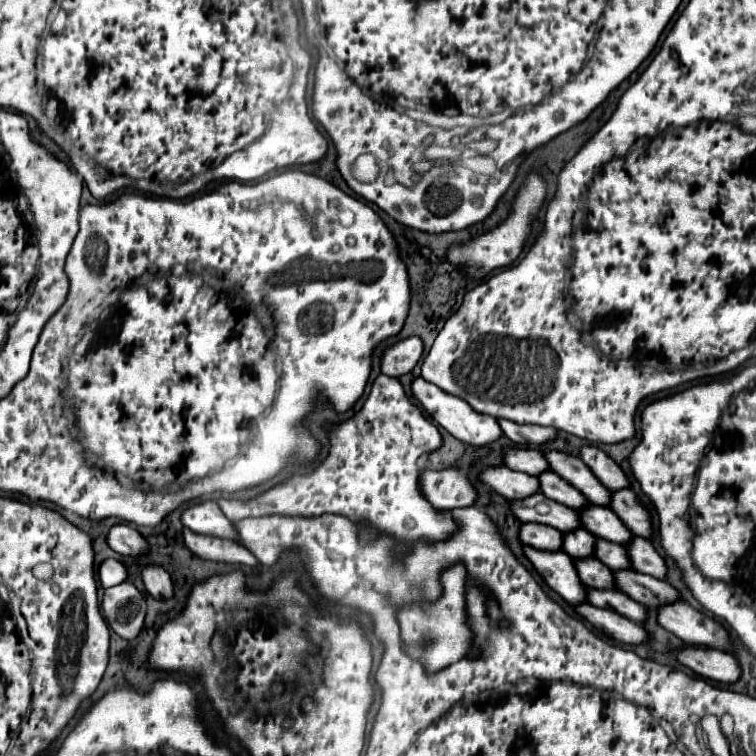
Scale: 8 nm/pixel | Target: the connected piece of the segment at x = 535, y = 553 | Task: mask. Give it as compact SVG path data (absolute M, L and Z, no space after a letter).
M529 546L523 548L525 556L533 562L535 570L543 576L543 580L561 594L571 606L579 606L587 602L585 584L577 578L577 570L573 570L573 560L565 552L541 552Z

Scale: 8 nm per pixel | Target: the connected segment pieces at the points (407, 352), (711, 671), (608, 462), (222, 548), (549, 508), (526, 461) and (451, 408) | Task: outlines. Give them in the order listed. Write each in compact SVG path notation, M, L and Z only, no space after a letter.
M411 336L387 348L381 358L381 372L393 378L399 378L415 368L423 354L423 342L419 336Z
M683 648L675 650L675 656L681 664L689 666L693 672L709 680L733 684L741 678L739 662L727 652L711 648Z
M585 446L581 450L581 460L597 474L597 478L609 488L609 490L623 490L629 488L629 478L621 470L619 464L615 464L605 452L601 452L595 446Z
M183 530L185 544L193 554L197 554L203 560L213 560L213 562L227 562L227 564L245 564L251 568L257 568L259 562L257 558L241 544L233 540L223 540L223 538L213 538L213 536L201 536L193 534L191 530Z
M533 494L525 500L515 500L513 512L521 522L547 524L561 530L563 534L581 528L581 522L577 522L577 510L561 506L559 502L553 502L543 494Z
M509 448L503 452L503 460L511 470L525 472L529 476L539 476L549 468L549 462L545 460L545 454L537 448Z
M415 378L411 390L413 390L413 396L429 412L429 416L433 416L433 420L437 424L441 424L451 436L455 436L463 444L467 444L467 446L485 446L485 444L491 444L491 442L495 442L495 440L499 440L503 436L503 430L501 430L497 418L475 412L465 400L461 400L461 398L457 398L453 394L445 394L435 384L431 384L431 382L423 380L423 378Z

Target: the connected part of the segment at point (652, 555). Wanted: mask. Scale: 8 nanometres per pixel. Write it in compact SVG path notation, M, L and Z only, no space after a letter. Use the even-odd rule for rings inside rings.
M633 538L633 542L627 544L627 552L633 562L633 570L637 570L641 574L649 574L659 580L665 580L667 564L659 556L659 552L651 546L651 542L647 542L643 538Z

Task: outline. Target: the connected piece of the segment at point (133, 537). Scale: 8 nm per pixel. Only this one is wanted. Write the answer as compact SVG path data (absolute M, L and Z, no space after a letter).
M125 524L113 526L113 528L109 530L107 542L109 542L109 546L111 546L117 554L121 554L121 556L139 558L139 556L149 554L149 546L145 546L145 538L141 538L141 534L139 534L135 528L125 526Z

